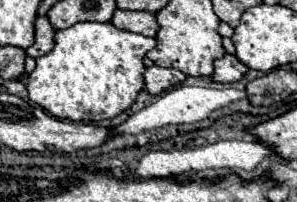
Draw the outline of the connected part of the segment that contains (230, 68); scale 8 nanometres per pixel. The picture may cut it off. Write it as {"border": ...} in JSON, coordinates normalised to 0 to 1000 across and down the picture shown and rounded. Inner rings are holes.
{"border":[[[771,262],[744,292],[731,292],[717,322],[724,322],[724,351],[717,351],[710,391],[724,411],[791,411],[832,361],[832,332],[791,272],[771,272]]]}

